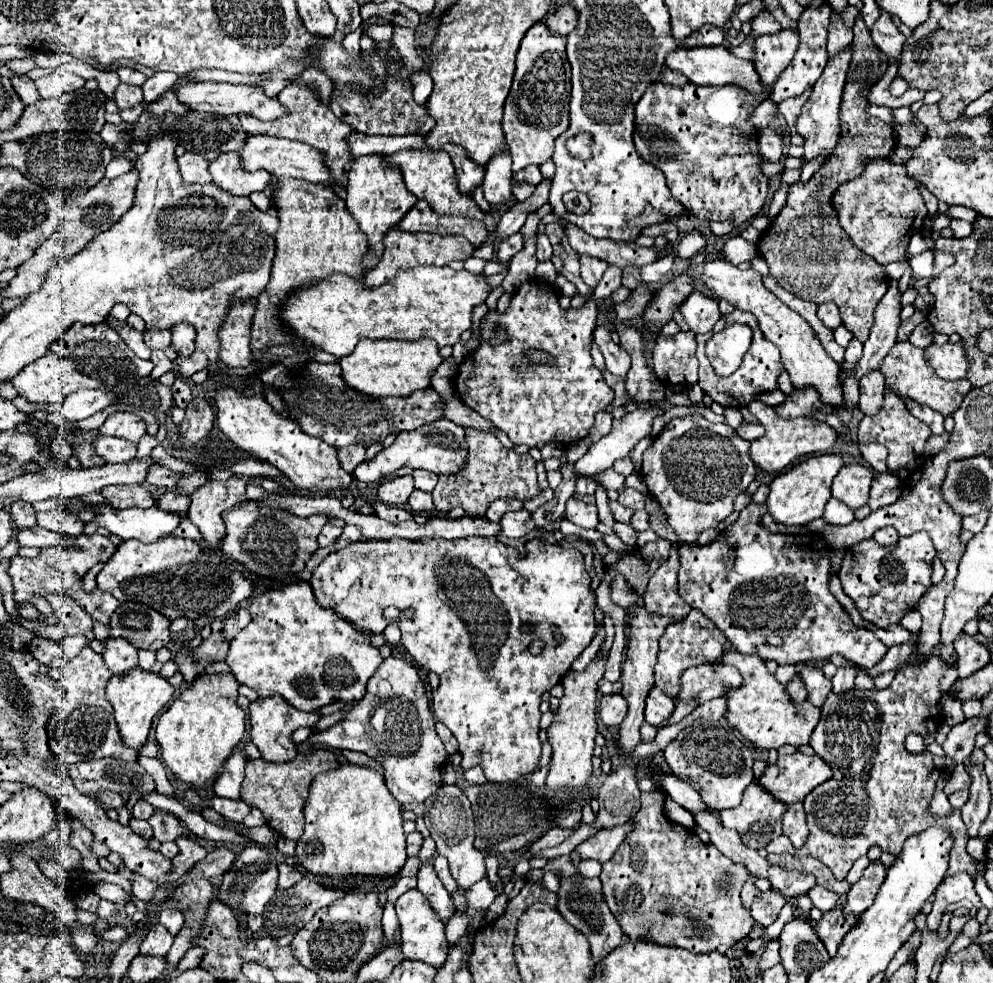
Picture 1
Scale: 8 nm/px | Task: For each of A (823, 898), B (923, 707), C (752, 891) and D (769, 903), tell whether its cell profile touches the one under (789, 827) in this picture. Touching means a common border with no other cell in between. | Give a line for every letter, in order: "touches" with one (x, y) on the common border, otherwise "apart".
A: apart
B: touches (804, 843)
C: apart
D: apart

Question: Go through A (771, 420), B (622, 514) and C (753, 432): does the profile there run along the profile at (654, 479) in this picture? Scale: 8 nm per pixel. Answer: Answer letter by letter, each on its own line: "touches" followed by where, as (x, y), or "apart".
A: touches (751, 458)
B: apart
C: touches (742, 437)

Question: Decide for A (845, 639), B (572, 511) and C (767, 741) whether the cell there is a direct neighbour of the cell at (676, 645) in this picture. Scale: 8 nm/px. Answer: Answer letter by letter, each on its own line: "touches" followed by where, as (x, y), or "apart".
A: touches (715, 625)
B: apart
C: touches (724, 653)

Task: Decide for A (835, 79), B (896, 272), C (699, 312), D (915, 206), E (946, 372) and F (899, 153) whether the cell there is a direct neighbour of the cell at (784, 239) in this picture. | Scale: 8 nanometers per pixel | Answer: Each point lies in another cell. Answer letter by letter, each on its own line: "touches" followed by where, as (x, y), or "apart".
A: touches (841, 98)
B: touches (885, 271)
C: apart
D: touches (848, 181)
E: apart
F: touches (891, 151)

